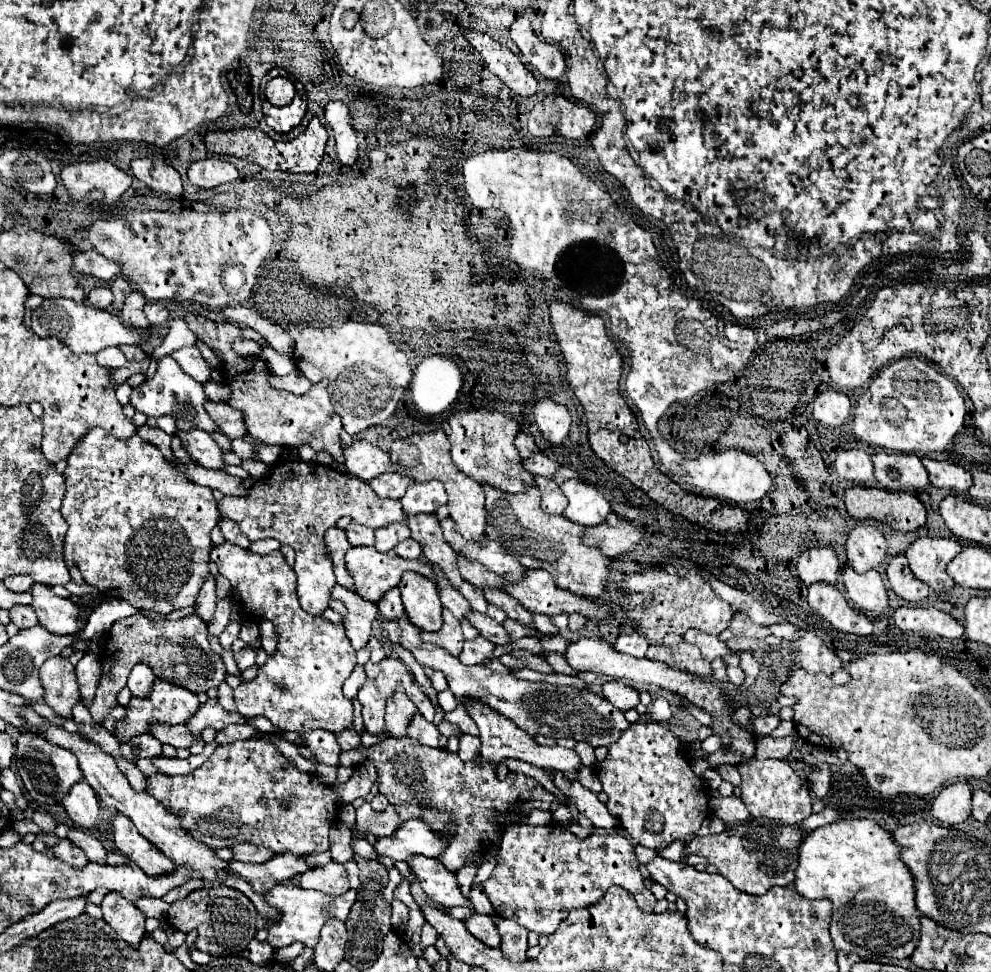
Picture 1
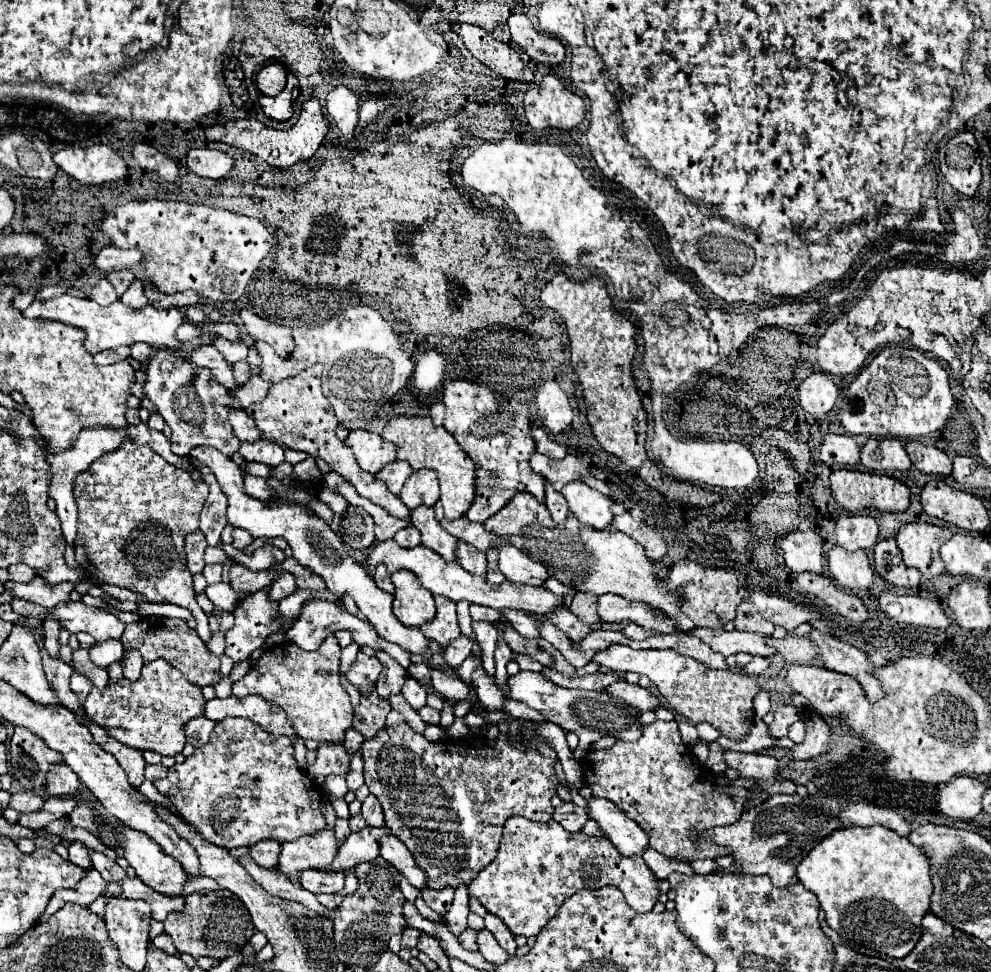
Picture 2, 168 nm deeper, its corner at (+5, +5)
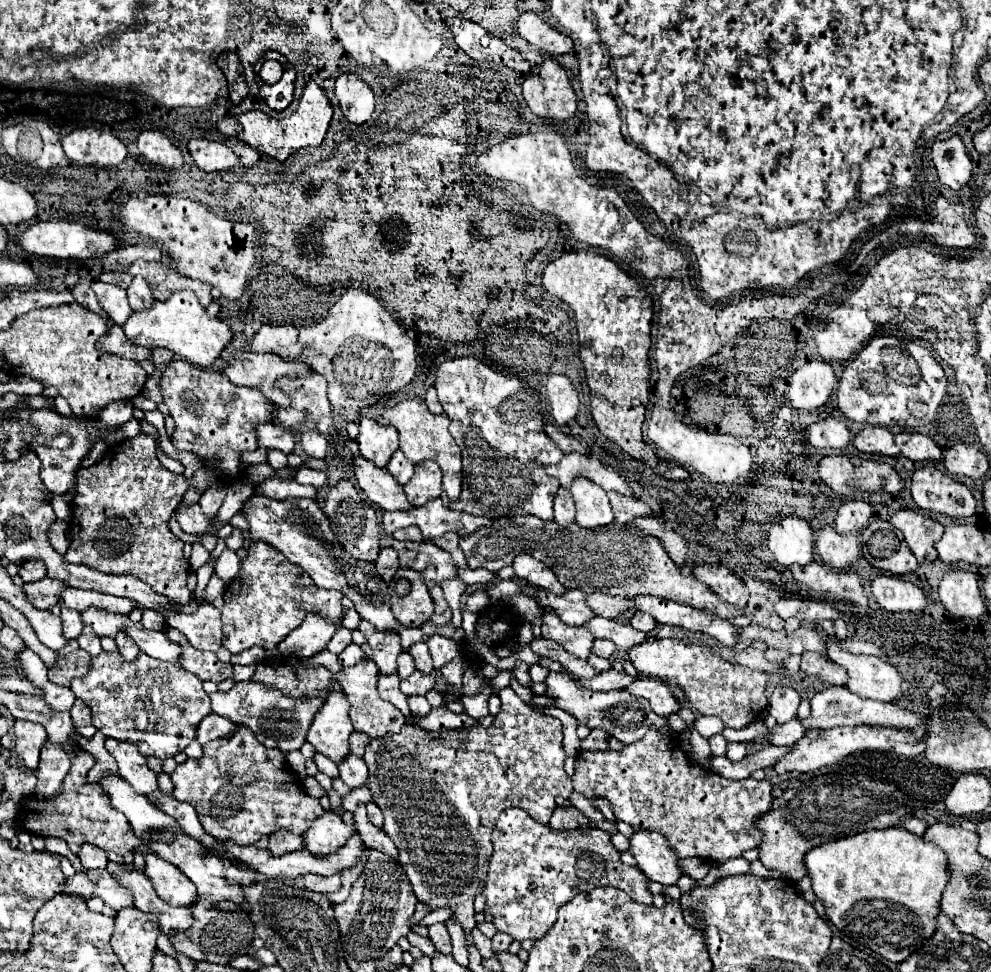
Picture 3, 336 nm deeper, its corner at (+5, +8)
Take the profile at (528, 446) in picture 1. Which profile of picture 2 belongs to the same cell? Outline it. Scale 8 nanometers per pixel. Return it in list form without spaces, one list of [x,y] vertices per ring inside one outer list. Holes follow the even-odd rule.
[[[532,427],[532,433],[534,433],[534,439],[536,439],[536,451],[550,457],[550,459],[562,459],[568,451],[564,445],[556,443],[542,427]]]

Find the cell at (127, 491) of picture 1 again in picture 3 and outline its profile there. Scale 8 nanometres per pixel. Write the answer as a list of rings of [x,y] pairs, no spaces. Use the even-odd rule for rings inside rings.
[[[144,432],[110,446],[104,460],[88,468],[80,468],[80,472],[76,474],[72,516],[68,522],[72,538],[70,538],[70,548],[66,552],[66,560],[72,564],[86,564],[104,574],[118,574],[118,576],[132,574],[144,580],[146,584],[150,584],[154,592],[168,596],[178,604],[190,604],[192,596],[190,590],[186,588],[190,566],[182,552],[184,542],[172,534],[172,530],[168,528],[168,518],[172,516],[172,512],[176,510],[176,506],[190,488],[204,494],[214,482],[216,476],[210,468],[200,468],[198,472],[194,472],[192,478],[174,474],[168,468],[164,468],[156,456],[154,438]]]

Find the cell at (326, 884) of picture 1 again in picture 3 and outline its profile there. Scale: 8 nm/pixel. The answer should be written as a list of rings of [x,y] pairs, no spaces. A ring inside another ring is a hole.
[[[306,874],[304,876],[304,888],[306,890],[312,890],[312,892],[336,892],[342,888],[342,882],[340,882],[340,874],[336,876],[318,876],[318,874]]]

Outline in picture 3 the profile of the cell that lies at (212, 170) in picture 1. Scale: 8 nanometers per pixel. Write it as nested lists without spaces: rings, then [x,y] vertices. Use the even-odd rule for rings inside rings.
[[[194,138],[188,142],[188,150],[190,150],[196,166],[204,172],[227,171],[238,164],[236,154],[222,142]]]

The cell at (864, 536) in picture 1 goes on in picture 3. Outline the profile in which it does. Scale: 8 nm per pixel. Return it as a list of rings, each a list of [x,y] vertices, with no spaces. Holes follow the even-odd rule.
[[[846,502],[838,508],[836,514],[836,532],[840,534],[854,534],[862,532],[872,520],[872,506],[868,502]]]

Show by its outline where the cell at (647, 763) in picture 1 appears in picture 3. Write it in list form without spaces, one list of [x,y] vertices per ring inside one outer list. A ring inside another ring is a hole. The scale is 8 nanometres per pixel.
[[[650,728],[646,736],[636,742],[624,746],[620,752],[614,750],[582,750],[576,758],[576,774],[572,778],[574,790],[584,794],[586,798],[604,796],[614,810],[614,816],[632,828],[644,828],[660,832],[678,858],[698,856],[710,862],[726,862],[730,858],[738,858],[744,850],[756,848],[760,844],[762,834],[752,828],[752,822],[770,810],[772,804],[772,784],[768,780],[726,780],[722,776],[714,776],[710,770],[696,766],[690,762],[690,756],[682,752],[672,736],[662,734],[658,728]]]

